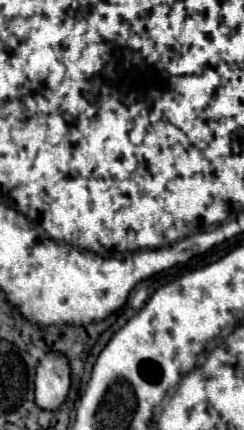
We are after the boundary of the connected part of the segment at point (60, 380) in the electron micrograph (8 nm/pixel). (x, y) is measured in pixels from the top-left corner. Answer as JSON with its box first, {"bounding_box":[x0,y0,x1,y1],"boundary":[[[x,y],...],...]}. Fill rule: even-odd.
{"bounding_box":[36,354,70,410],"boundary":[[[46,354],[36,368],[36,406],[42,410],[58,410],[70,390],[68,360],[58,354]]]}

